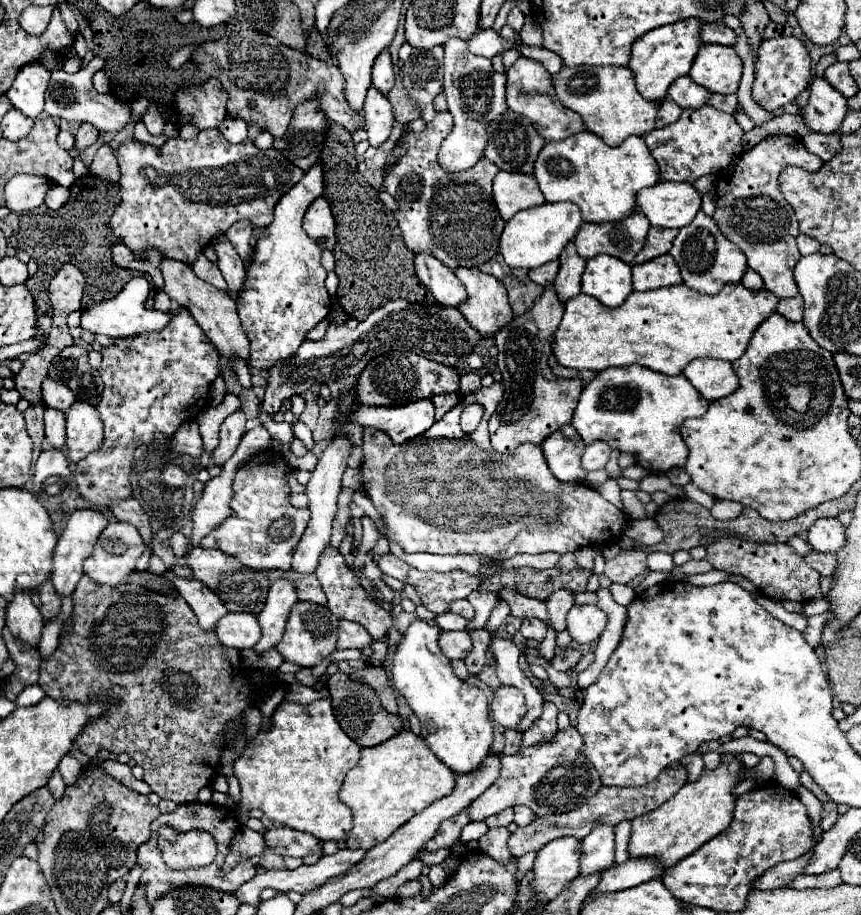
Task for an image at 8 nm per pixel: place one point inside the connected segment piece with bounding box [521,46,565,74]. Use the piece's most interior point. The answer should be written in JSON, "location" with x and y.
{"location":[553,64]}

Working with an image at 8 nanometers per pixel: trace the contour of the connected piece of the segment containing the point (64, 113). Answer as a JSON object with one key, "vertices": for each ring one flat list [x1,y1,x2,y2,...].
{"vertices":[[97,56,92,59,85,68,81,68,75,74,67,74,63,70,53,72,49,80,49,88,45,92,45,112,51,118,63,118,63,120,77,120,77,122,89,122,99,132,119,132,129,122,129,106,113,98,111,94,97,94,97,90,91,84,96,71,102,70,105,59]]}

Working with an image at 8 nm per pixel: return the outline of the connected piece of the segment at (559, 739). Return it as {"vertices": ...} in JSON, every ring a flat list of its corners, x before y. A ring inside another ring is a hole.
{"vertices":[[569,726,567,730,559,730,551,740,533,744,513,756,497,752,501,760,501,776,477,800,473,800,473,804,469,804,469,818,485,820,517,804,531,808,537,816,579,808,581,804,585,804,585,800,595,796,601,786,597,770,593,768,593,764,589,764,581,746,583,740,579,732]]}

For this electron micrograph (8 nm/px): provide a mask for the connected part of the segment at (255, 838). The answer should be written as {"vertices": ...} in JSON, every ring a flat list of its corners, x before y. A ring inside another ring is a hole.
{"vertices":[[247,826,239,827,241,830,234,836,231,850,225,858,222,866,223,871,227,872,234,868,241,857,253,857,263,854,266,849,264,837,258,832,249,830]]}

